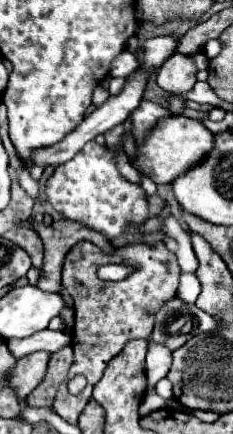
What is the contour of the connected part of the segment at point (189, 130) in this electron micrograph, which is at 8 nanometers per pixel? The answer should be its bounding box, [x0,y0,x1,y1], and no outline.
[135,115,215,185]

